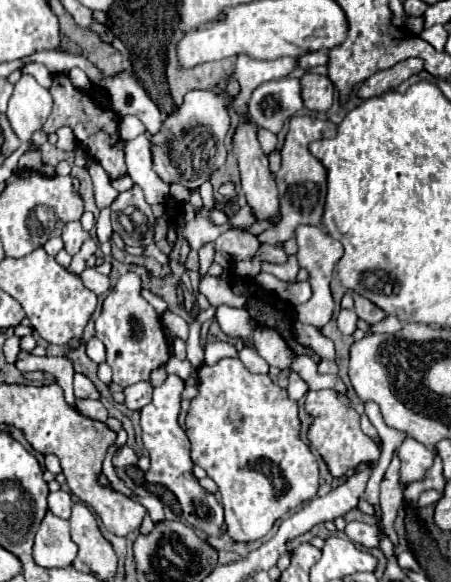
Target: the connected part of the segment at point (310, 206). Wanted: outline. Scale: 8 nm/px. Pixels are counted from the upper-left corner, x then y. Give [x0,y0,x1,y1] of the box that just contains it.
[258,115,336,245]

